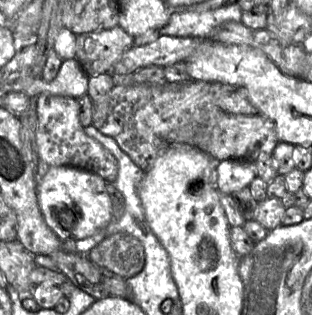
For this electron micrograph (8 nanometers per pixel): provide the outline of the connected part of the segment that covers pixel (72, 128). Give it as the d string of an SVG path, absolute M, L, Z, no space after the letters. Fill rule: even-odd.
M43 94L36 98L37 130L36 145L39 161L49 166L70 166L90 171L102 177L107 183L117 178L118 162L115 157L95 139L84 132L75 98Z

